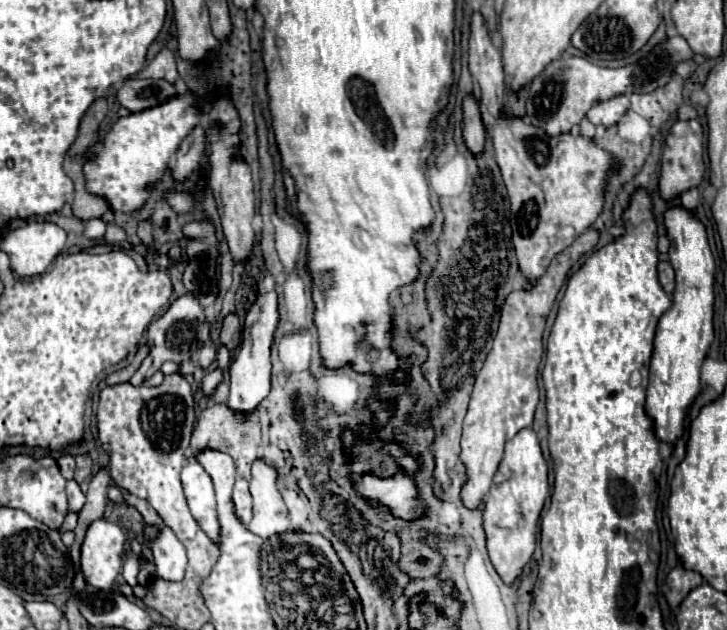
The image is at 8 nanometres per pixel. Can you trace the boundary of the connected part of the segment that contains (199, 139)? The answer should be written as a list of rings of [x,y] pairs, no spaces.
[[[195,127],[181,143],[177,157],[175,157],[175,165],[173,165],[173,177],[177,181],[187,179],[193,171],[197,171],[201,167],[203,155],[207,151],[207,139],[205,139],[205,129],[203,127]]]

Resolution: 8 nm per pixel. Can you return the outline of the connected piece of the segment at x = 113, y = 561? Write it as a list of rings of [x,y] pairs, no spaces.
[[[97,519],[87,529],[81,545],[81,571],[87,584],[95,589],[111,589],[123,565],[127,533],[121,525]]]

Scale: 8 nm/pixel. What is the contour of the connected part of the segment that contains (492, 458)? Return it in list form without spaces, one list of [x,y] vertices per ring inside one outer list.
[[[595,229],[579,235],[573,245],[553,257],[547,273],[539,279],[539,283],[529,291],[513,291],[501,311],[499,331],[493,339],[493,347],[477,373],[471,403],[463,421],[461,435],[461,463],[467,469],[467,481],[461,487],[461,503],[467,509],[483,509],[483,499],[493,483],[493,475],[503,459],[503,447],[509,439],[513,439],[521,429],[531,427],[533,413],[539,401],[537,389],[537,367],[543,357],[543,331],[547,323],[547,315],[555,303],[563,281],[567,279],[567,271],[573,263],[587,251],[597,245],[599,233]]]

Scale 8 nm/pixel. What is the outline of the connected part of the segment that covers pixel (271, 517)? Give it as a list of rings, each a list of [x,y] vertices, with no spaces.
[[[257,459],[251,467],[249,491],[253,495],[253,519],[247,527],[259,537],[289,529],[289,511],[277,487],[277,477],[277,469],[263,459]]]

